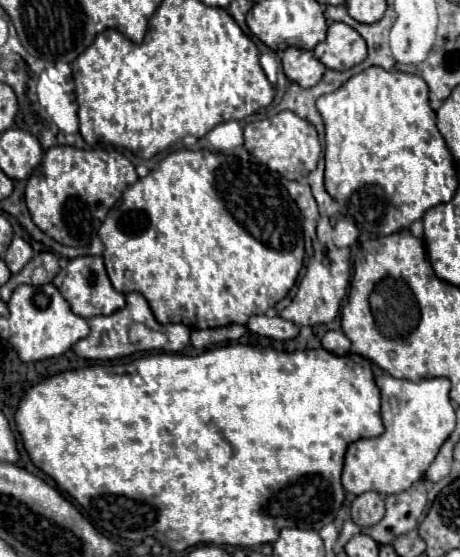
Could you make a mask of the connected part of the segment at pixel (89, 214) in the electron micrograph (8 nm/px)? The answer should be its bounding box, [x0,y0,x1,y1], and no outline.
[25,145,137,247]

